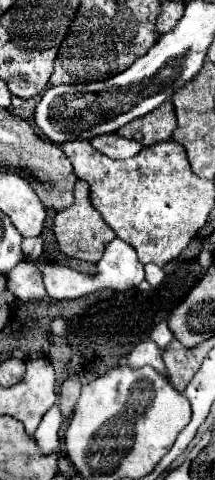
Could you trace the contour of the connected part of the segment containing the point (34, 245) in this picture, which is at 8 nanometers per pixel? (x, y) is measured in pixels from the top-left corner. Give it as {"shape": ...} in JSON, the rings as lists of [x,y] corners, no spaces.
{"shape":[[[34,236],[34,238],[26,238],[22,242],[22,252],[26,256],[26,260],[36,260],[42,256],[42,238]]]}

